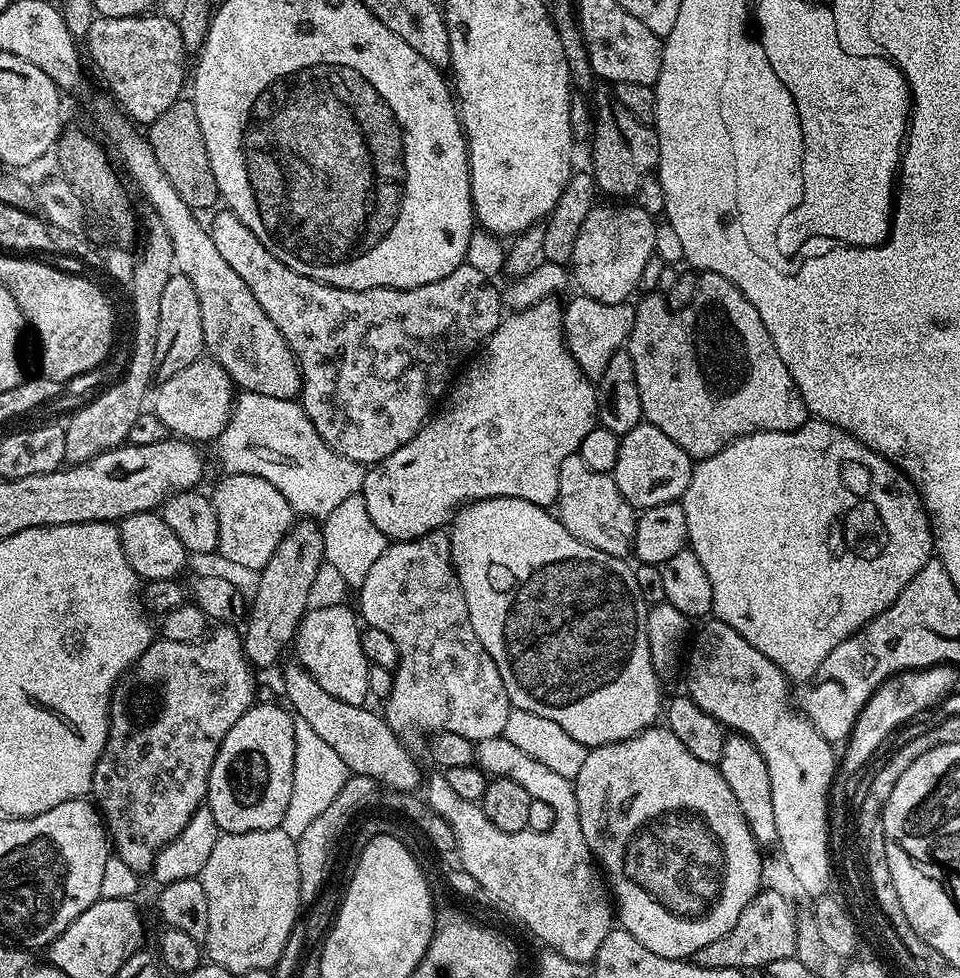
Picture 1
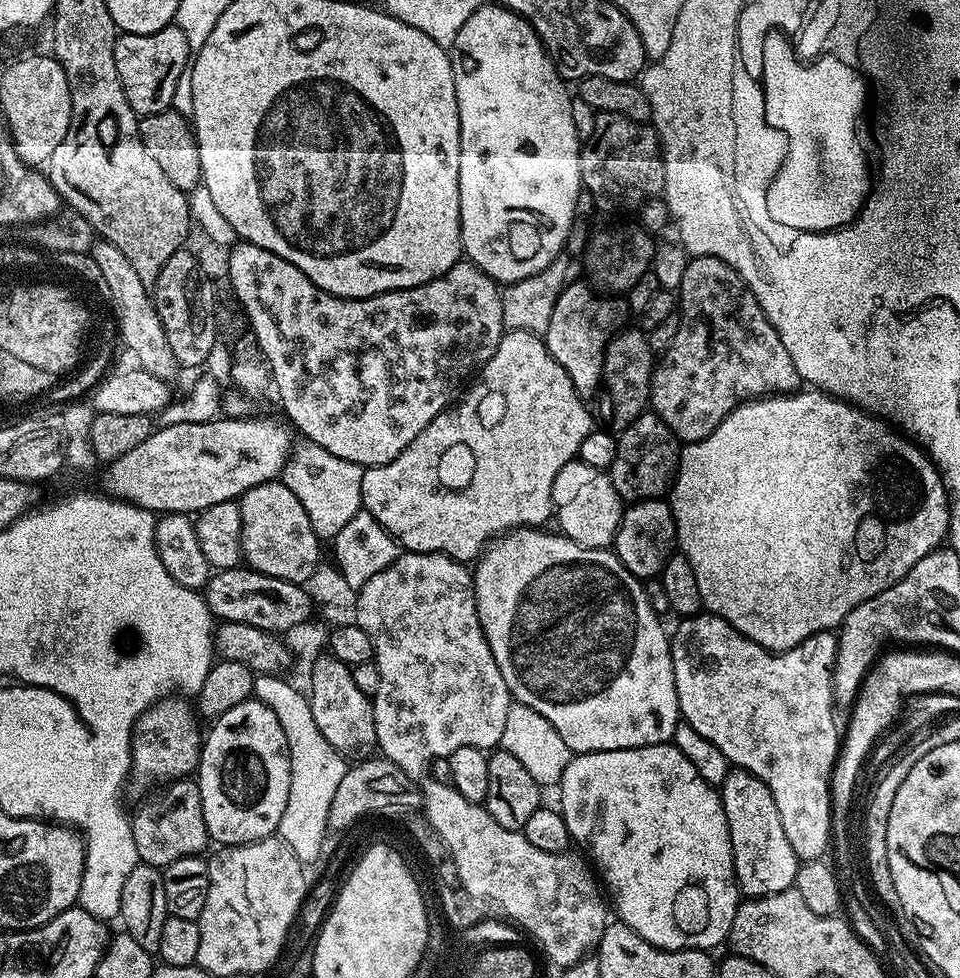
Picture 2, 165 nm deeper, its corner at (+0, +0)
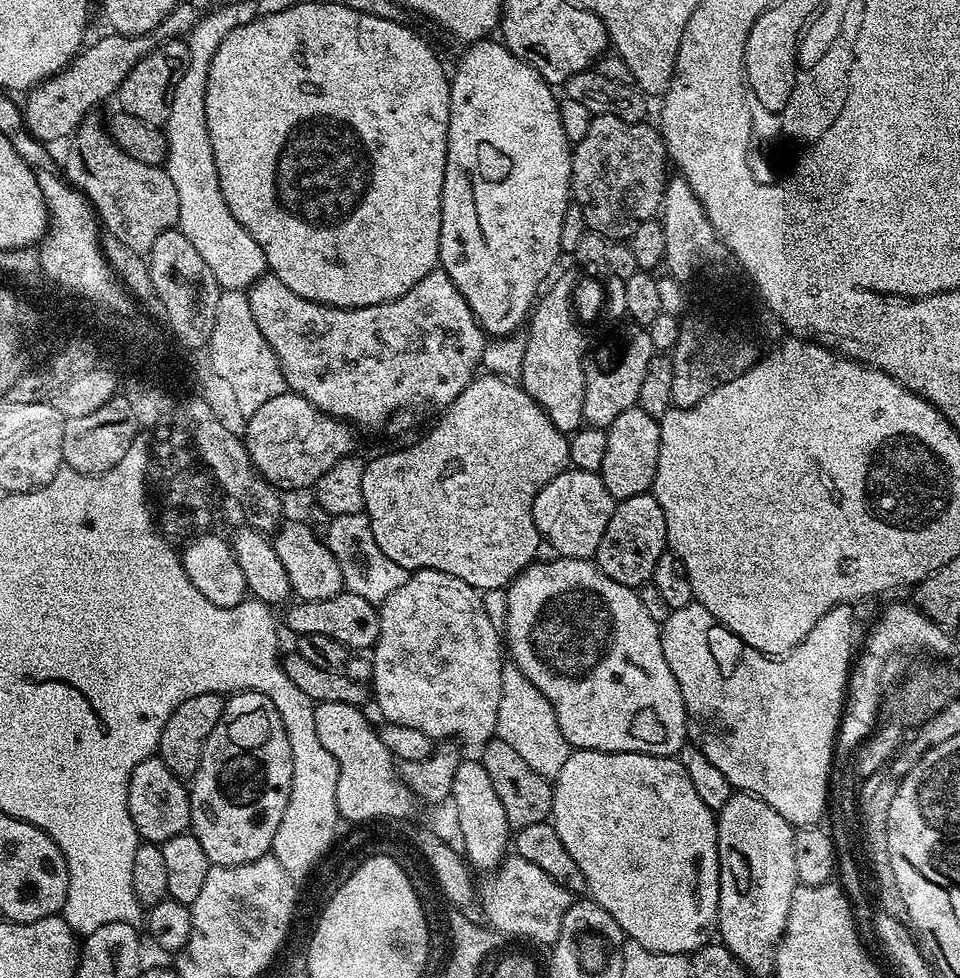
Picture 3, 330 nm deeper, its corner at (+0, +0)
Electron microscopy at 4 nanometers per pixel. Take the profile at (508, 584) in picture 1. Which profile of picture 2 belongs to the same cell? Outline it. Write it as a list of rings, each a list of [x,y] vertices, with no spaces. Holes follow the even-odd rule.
[[[539,527],[513,528],[511,532],[495,537],[480,553],[472,572],[478,622],[482,622],[490,654],[494,654],[498,670],[502,670],[502,678],[506,678],[506,686],[512,692],[513,701],[530,706],[530,710],[538,710],[538,714],[542,714],[542,718],[546,718],[546,722],[550,722],[550,726],[554,726],[554,730],[562,734],[562,742],[566,742],[566,746],[574,754],[669,743],[675,737],[676,725],[682,720],[678,690],[674,686],[670,636],[667,631],[664,633],[664,628],[660,625],[663,624],[661,617],[657,616],[656,611],[650,606],[643,583],[623,565],[614,551],[606,548],[584,548],[569,536],[557,534],[555,531],[544,531],[548,530],[541,530]]]

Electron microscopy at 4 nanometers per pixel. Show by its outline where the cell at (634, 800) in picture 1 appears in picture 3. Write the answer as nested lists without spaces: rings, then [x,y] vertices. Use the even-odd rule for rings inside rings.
[[[594,750],[569,751],[566,766],[557,774],[552,784],[552,815],[550,822],[554,830],[558,830],[558,838],[562,838],[562,846],[570,850],[570,858],[578,862],[578,870],[582,870],[582,878],[587,895],[595,900],[614,922],[623,930],[628,940],[638,942],[651,952],[666,954],[691,954],[713,939],[717,931],[718,918],[718,886],[720,885],[720,863],[718,862],[718,830],[716,829],[716,812],[694,790],[694,782],[690,782],[690,774],[686,774],[686,766],[676,756],[655,756],[641,752],[595,752]]]

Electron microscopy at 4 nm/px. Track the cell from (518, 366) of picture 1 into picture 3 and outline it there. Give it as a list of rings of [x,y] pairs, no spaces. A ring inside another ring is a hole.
[[[480,374],[473,378],[466,390],[462,390],[462,394],[458,394],[458,398],[454,398],[454,402],[450,402],[439,416],[440,421],[409,448],[400,448],[397,452],[376,456],[372,461],[369,459],[365,463],[362,474],[363,513],[368,517],[370,530],[374,530],[374,542],[378,542],[378,547],[382,549],[382,554],[386,554],[386,558],[398,562],[398,566],[402,566],[410,574],[420,568],[442,570],[442,574],[454,574],[454,578],[462,578],[462,582],[484,592],[495,588],[507,589],[508,585],[536,560],[536,551],[542,537],[534,526],[534,498],[542,490],[542,486],[546,486],[546,482],[550,482],[559,472],[569,467],[569,437],[560,432],[558,426],[554,426],[554,422],[550,422],[542,406],[538,406],[538,402],[534,402],[534,398],[530,398],[530,394],[526,394],[526,390],[519,383],[491,374]]]

